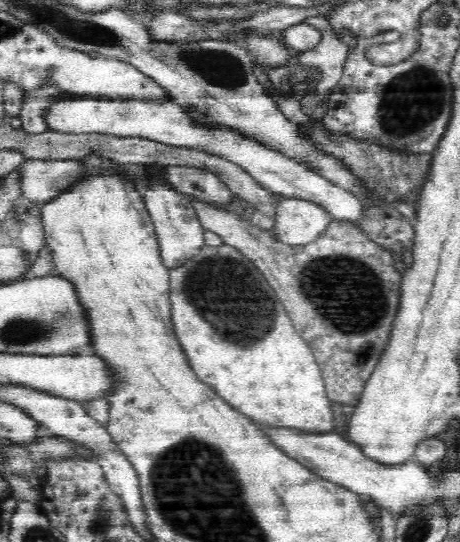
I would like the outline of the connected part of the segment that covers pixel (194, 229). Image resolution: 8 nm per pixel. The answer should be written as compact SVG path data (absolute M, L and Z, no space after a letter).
M151 177L149 182L151 180L153 183L147 187L140 185L138 192L143 196L143 202L153 220L155 235L159 242L159 255L163 258L163 264L167 269L176 268L187 262L190 257L196 256L199 249L205 245L205 240L203 240L205 228L196 216L196 211L189 198L182 197L181 193L173 191L170 185L166 185L158 177L157 181L154 181L154 177Z

